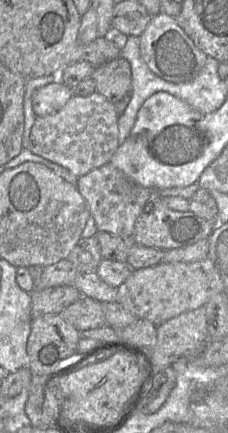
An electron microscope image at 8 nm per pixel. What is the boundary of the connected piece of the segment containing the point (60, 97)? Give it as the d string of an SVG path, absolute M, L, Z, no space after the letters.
M60 80L38 88L32 94L36 116L46 116L60 110L74 95L73 89Z

